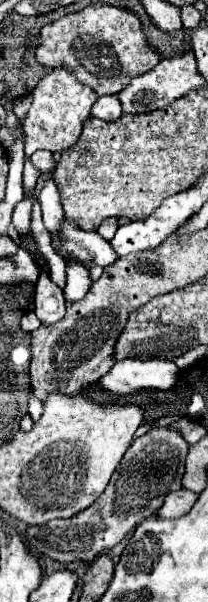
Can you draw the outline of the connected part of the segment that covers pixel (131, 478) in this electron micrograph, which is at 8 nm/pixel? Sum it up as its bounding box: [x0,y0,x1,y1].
[23,428,189,566]

